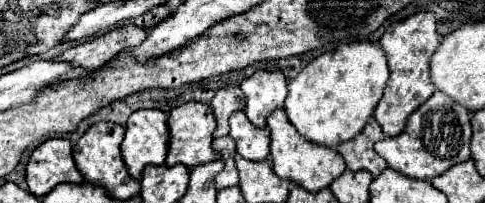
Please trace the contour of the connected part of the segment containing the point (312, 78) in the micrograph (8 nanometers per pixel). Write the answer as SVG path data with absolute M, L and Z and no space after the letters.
M347 43L313 59L291 83L285 113L291 125L311 143L335 149L361 133L373 115L389 79L389 67L379 43Z

